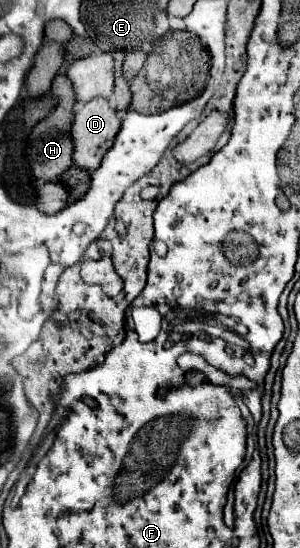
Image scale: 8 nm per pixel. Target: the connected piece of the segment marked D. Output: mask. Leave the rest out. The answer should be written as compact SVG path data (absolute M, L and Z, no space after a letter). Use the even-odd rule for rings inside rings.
M91 99L85 103L75 113L75 123L71 129L75 141L75 165L87 171L95 171L103 155L111 149L119 127L121 117L115 109L111 109L107 99Z

